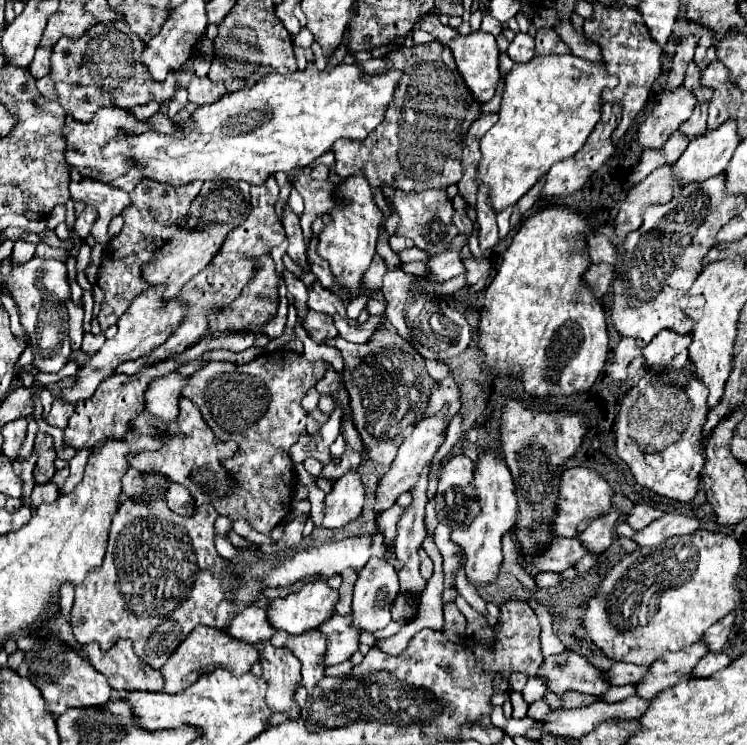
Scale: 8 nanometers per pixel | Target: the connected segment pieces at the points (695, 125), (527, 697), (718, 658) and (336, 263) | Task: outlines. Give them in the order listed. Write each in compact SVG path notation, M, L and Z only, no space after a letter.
M699 104L695 106L691 118L679 126L679 132L683 136L687 136L689 140L693 140L693 136L701 136L705 132L705 124L707 124L707 104Z
M529 678L521 694L523 694L525 702L535 702L535 700L541 700L545 692L547 692L545 680L541 680L541 678Z
M717 652L717 654L707 654L707 656L703 656L703 658L697 662L697 666L693 668L691 676L711 676L711 674L727 668L729 662L731 662L731 658L725 656L725 654L721 654L721 652Z
M359 172L351 178L347 178L343 184L337 184L339 196L347 196L349 204L343 208L337 208L335 212L331 212L331 224L323 228L323 232L319 234L319 244L317 244L317 254L321 258L325 258L329 262L331 274L335 276L337 286L341 288L339 298L341 300L355 300L357 296L365 294L369 296L365 310L369 314L383 314L383 296L379 290L365 290L361 286L361 280L373 260L375 254L375 242L377 242L377 234L379 234L379 222L383 218L381 210L377 208L377 204L373 202L373 194L371 194L371 186L365 180L365 176Z

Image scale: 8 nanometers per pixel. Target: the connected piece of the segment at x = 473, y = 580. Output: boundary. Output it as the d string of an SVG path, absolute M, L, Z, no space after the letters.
M487 450L479 456L477 462L477 472L473 476L473 484L479 494L479 506L481 512L479 516L471 522L469 528L465 530L453 530L451 540L459 544L465 550L465 574L469 584L475 588L479 586L489 586L497 580L501 562L503 562L503 550L501 550L501 540L507 532L513 530L515 526L515 516L517 516L517 496L515 496L515 484L511 478L511 472L501 460L499 454Z

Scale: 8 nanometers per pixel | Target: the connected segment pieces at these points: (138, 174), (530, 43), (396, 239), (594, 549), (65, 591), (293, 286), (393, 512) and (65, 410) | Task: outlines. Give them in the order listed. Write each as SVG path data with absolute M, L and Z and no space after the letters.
M131 168L131 170L127 170L121 178L113 180L111 186L121 188L121 190L125 190L125 192L131 192L131 188L135 188L135 184L139 184L141 180L143 180L143 170L141 170L141 168Z
M519 32L507 50L513 62L529 62L535 56L535 40L529 34Z
M399 235L392 236L388 242L391 249L396 253L405 248L412 248L415 246L412 240Z
M611 510L605 516L599 516L597 520L593 520L587 530L583 530L581 534L577 534L581 546L589 552L589 554L601 554L603 550L607 550L613 542L613 528L617 524L621 514L617 514L617 510Z
M63 582L61 592L59 592L59 604L61 604L61 612L63 612L63 616L69 620L71 604L73 604L73 584L71 584L71 582Z
M283 270L283 280L285 280L285 286L287 286L287 290L293 294L293 298L295 298L295 308L297 308L297 314L299 314L299 318L301 320L305 320L305 314L307 314L307 286L303 284L303 280L297 276L297 274L293 274L293 272L289 272L289 270Z
M395 504L391 510L383 512L383 516L377 518L379 524L379 532L383 532L387 536L387 540L395 540L395 532L397 532L397 522L399 516L403 514L403 508L399 504Z
M53 404L51 412L45 418L45 422L49 426L55 426L55 428L65 428L69 416L73 414L73 408L75 408L73 404Z

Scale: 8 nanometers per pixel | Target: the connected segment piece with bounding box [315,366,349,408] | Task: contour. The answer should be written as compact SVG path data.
M331 366L327 368L327 376L323 376L323 380L319 380L319 382L315 384L315 388L317 388L319 394L329 394L329 396L333 396L333 400L335 400L341 408L347 408L347 406L349 406L347 390L345 390L345 386L341 384L339 374L337 374Z

